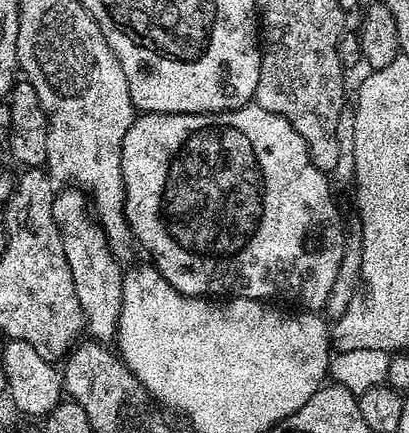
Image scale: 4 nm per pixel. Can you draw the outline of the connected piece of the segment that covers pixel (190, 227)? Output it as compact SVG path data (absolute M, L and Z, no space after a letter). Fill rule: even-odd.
M253 102L233 112L199 112L182 114L181 112L145 112L137 115L126 138L122 142L122 178L124 179L124 213L132 231L135 243L140 244L153 256L154 267L183 296L211 297L212 292L228 292L233 297L246 296L250 300L268 302L271 296L281 296L284 300L293 300L304 310L322 310L326 306L330 288L337 277L339 262L343 256L341 237L327 232L336 224L336 204L332 201L332 188L329 177L321 168L316 168L302 142L302 134L290 126L286 118L270 114Z

